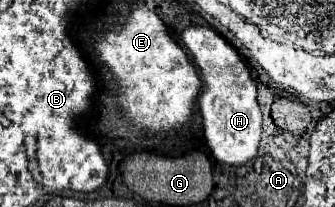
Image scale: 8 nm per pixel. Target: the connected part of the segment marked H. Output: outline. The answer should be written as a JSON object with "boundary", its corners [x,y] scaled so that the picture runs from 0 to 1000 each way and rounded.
{"boundary":[[[564,126],[540,164],[582,319],[600,348],[606,444],[594,464],[594,522],[606,551],[606,618],[618,705],[648,783],[684,802],[725,802],[767,754],[779,676],[779,522],[767,502],[767,415],[749,357],[707,261],[707,242],[642,145],[612,126]]]}

